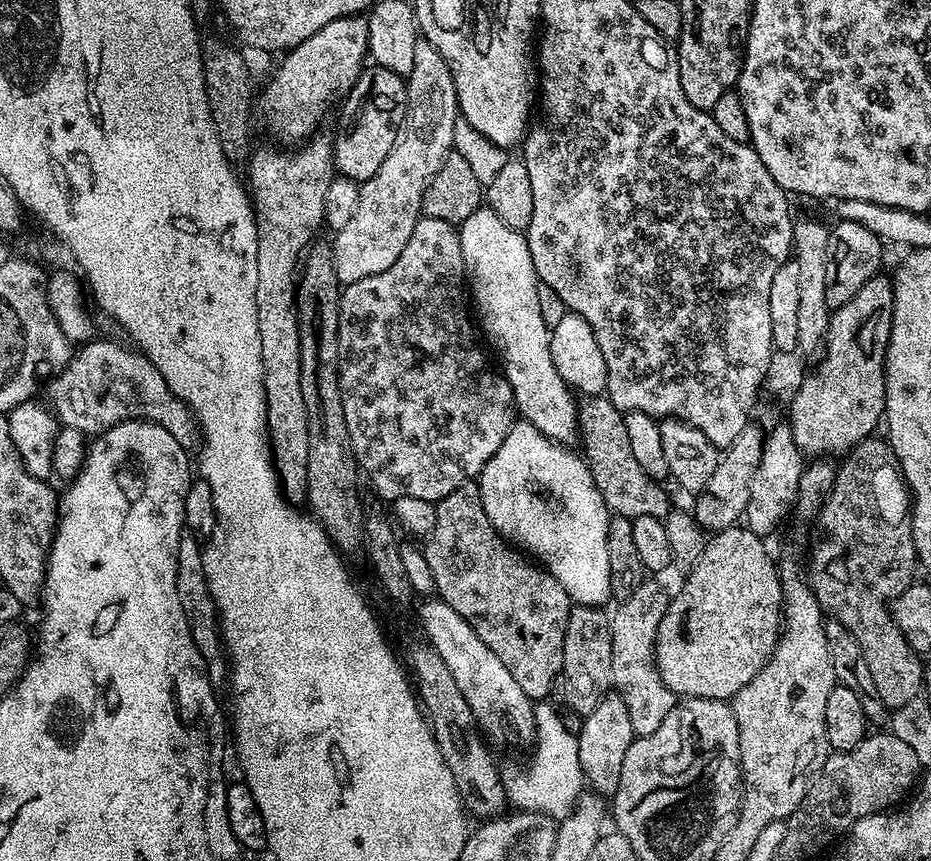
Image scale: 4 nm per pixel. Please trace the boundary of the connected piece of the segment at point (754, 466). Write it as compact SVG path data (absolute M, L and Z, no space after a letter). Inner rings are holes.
M749 422L734 438L734 442L723 449L716 461L714 474L710 474L710 482L706 482L704 491L695 497L694 515L700 527L715 534L723 528L735 528L745 519L750 498L750 482L754 478L754 470L758 470L758 462L762 460L765 429L760 429L756 422Z

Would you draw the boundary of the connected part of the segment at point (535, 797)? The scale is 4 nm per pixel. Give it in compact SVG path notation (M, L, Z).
M540 702L535 705L536 710L536 739L534 741L534 749L536 748L536 753L532 756L532 761L529 762L528 768L512 768L503 773L502 779L504 782L504 789L508 792L508 802L509 805L513 809L516 810L523 810L525 812L541 812L543 816L550 816L553 818L563 818L565 816L569 816L572 812L572 809L576 806L576 799L580 797L581 791L582 791L582 785L585 783L584 778L584 771L582 770L582 766L580 765L580 759L578 758L578 736L575 731L572 732L570 729L567 728L566 725L563 724L562 721L560 721L560 716L558 713L555 712L554 709L551 708L550 705L548 705L548 702Z

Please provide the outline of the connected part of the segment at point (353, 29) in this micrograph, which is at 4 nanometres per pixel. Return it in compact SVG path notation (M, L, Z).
M344 17L327 23L321 30L318 30L318 33L304 39L298 46L289 49L283 55L284 60L271 76L261 98L259 95L259 111L261 108L269 124L284 137L296 140L295 142L307 139L317 131L315 123L325 112L326 104L347 95L349 89L357 81L365 63L363 60L367 59L368 51L368 23L363 17Z

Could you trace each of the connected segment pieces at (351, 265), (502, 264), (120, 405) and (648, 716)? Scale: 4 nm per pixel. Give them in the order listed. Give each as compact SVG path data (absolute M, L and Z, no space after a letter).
M420 38L414 46L414 60L410 72L406 76L408 86L408 109L402 118L402 126L398 126L398 138L394 138L394 146L390 146L390 154L378 166L378 174L359 185L357 210L346 226L335 233L332 241L332 261L341 285L353 284L362 278L370 278L370 274L382 274L382 270L390 270L394 262L398 262L398 254L406 250L406 242L414 234L414 226L422 215L420 207L426 186L438 174L444 160L453 151L455 120L458 117L458 94L454 86L454 74L450 66L446 66L446 58L430 46L430 42Z
M487 206L470 214L458 225L458 231L474 312L482 332L484 327L493 350L500 355L499 367L512 387L515 411L524 415L523 423L532 424L546 438L565 446L575 445L580 432L578 400L562 374L554 370L554 358L550 358L550 330L542 322L538 307L540 281L536 279L534 258L530 258L527 235L506 226Z
M99 338L87 341L81 348L84 349L81 352L79 349L66 367L51 377L46 384L46 388L48 387L47 407L51 409L63 427L73 428L84 433L85 437L95 438L106 429L127 420L149 420L162 426L162 430L166 430L166 434L177 440L186 450L197 447L202 433L197 425L196 415L190 411L186 401L178 398L174 390L166 386L166 378L158 374L156 367L148 361L143 352L139 350L130 352L112 340L99 340Z
M645 578L642 586L638 586L638 590L634 590L634 594L630 594L630 598L621 600L615 605L616 613L613 611L610 616L612 621L612 645L610 646L610 658L612 659L611 687L614 689L615 695L620 696L622 702L626 702L633 737L654 734L654 730L658 730L658 726L662 726L666 714L670 714L670 710L674 710L674 706L678 703L677 696L666 686L666 682L660 673L660 665L656 662L656 628L666 614L670 599L670 592L667 592L656 580L659 579Z

